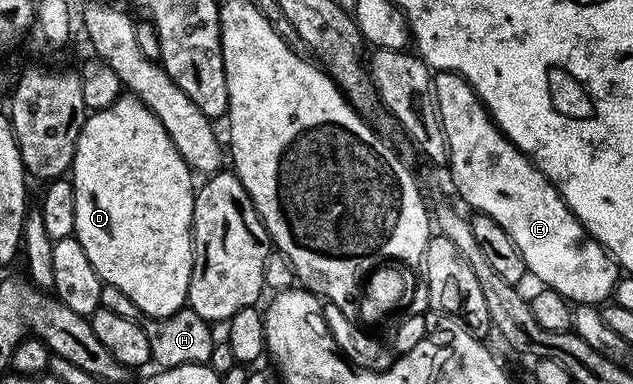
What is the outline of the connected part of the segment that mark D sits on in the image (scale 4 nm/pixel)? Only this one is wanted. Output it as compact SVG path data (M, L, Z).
M122 93L109 107L92 111L86 117L83 128L79 132L71 171L71 181L75 192L75 228L73 232L79 240L79 244L83 244L83 252L87 252L87 260L91 260L91 268L95 268L102 283L119 288L119 292L123 292L129 297L129 300L136 304L138 311L142 315L145 313L144 317L149 320L170 318L175 312L186 309L189 301L189 281L193 267L193 195L195 193L193 178L195 179L194 171L190 170L183 160L183 156L179 156L175 144L171 144L171 136L167 136L167 128L163 128L163 124L159 124L155 112L151 112L151 108L147 108L147 104L143 104L132 94Z

